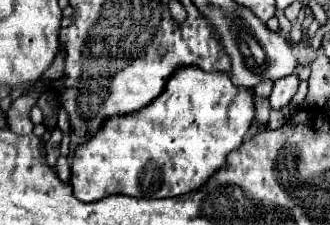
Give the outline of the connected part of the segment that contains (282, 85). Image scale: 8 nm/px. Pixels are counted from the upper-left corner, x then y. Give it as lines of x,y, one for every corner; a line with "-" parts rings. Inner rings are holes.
290,75
286,79
278,79
272,87
272,93
270,93
270,105
272,109
282,109
290,103
290,99
294,97
296,89
298,89
298,77
296,75

